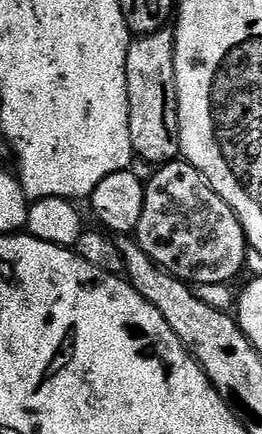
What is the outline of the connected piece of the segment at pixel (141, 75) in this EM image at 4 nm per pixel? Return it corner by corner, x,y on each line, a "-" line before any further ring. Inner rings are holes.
171,30
141,35
129,42
126,89
133,156
151,165
173,162
180,155
180,106
176,100
176,36

